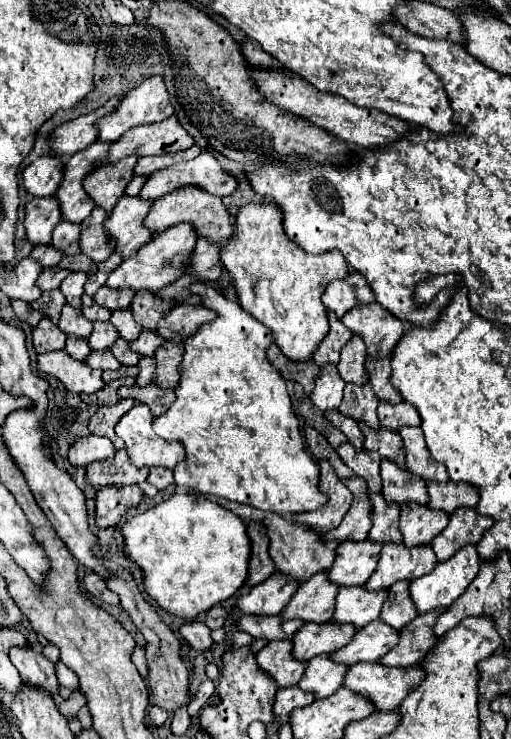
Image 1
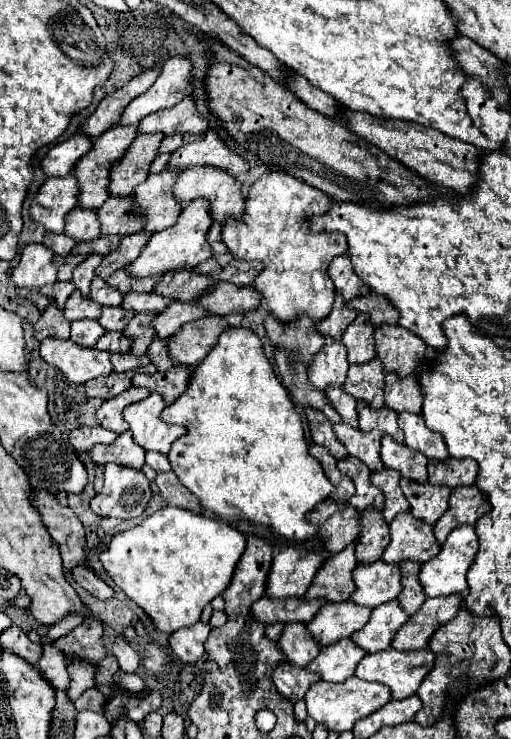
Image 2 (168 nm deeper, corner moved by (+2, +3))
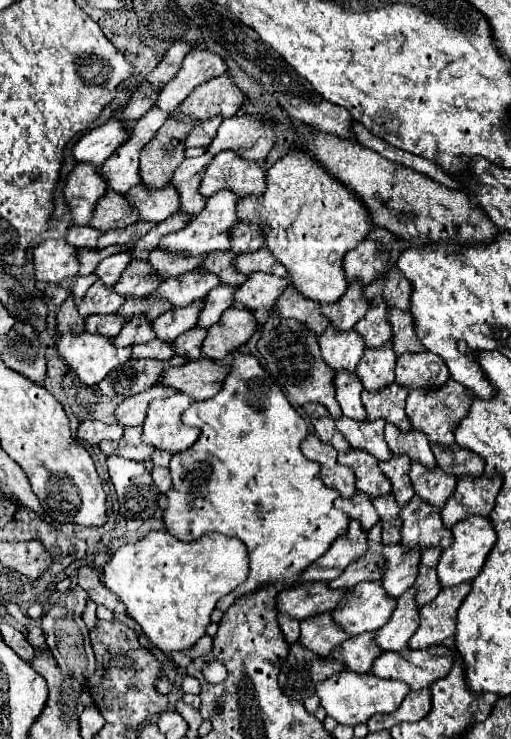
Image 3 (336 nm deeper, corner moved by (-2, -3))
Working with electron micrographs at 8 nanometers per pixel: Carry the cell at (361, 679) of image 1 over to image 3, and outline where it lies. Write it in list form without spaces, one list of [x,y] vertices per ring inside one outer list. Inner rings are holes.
[[[433,645],[421,651],[385,651],[375,659],[371,673],[381,679],[403,681],[411,691],[419,691],[445,677],[451,671],[451,665],[453,651],[447,645]]]

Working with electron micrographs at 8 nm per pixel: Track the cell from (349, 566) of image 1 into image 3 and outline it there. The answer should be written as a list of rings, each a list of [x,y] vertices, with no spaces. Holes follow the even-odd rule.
[[[393,495],[387,497],[375,497],[373,505],[381,517],[383,523],[383,535],[381,535],[381,543],[383,545],[397,545],[401,541],[399,529],[401,529],[401,517],[399,517],[399,505],[395,501]]]

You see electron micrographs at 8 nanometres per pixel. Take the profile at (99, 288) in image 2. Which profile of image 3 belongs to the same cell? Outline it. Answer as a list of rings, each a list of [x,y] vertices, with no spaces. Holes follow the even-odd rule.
[[[135,259],[133,263],[129,263],[129,269],[125,269],[125,273],[121,273],[121,279],[111,289],[115,293],[121,293],[123,297],[145,297],[147,293],[155,291],[159,283],[161,281],[157,277],[153,277],[153,273],[151,273],[149,263]]]

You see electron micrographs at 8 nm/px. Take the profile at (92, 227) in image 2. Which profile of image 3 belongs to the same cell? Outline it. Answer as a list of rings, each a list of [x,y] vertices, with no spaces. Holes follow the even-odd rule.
[[[107,191],[105,197],[101,197],[101,201],[97,201],[97,205],[93,209],[93,217],[87,225],[101,233],[107,233],[113,229],[129,227],[135,221],[137,221],[137,215],[129,209],[127,199],[123,195]]]

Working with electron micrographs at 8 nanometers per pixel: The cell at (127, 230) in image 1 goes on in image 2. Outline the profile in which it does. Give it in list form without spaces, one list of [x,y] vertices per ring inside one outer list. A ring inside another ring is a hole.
[[[165,167],[163,171],[149,175],[149,179],[137,187],[135,213],[147,219],[143,231],[157,233],[173,227],[177,221],[179,213],[183,211],[183,205],[173,195],[173,183],[177,181],[179,173],[181,171],[177,167]]]

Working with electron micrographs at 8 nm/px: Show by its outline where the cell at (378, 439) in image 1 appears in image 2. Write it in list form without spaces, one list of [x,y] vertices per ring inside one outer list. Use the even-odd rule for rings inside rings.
[[[359,401],[357,411],[359,411],[359,427],[361,427],[363,431],[379,429],[379,431],[383,431],[383,433],[389,433],[398,443],[404,443],[403,431],[397,423],[397,411],[393,411],[393,409],[387,407],[387,405],[383,405],[381,409],[373,409],[373,407],[369,407],[369,403],[365,403],[365,401]]]

